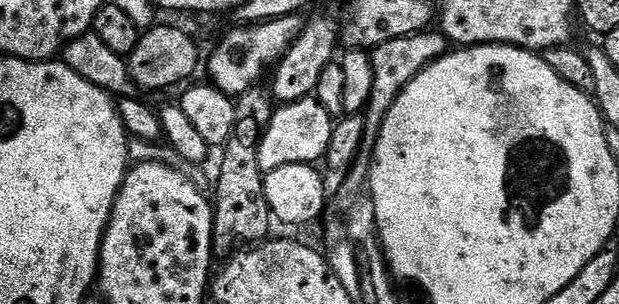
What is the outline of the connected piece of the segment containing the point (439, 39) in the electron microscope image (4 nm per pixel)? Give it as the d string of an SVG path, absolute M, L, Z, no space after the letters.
M427 30L418 32L415 36L404 38L392 38L380 46L376 46L370 52L372 58L372 98L366 104L366 129L363 132L362 143L366 146L373 146L378 143L378 135L386 116L392 110L396 98L416 78L416 74L423 72L434 60L446 55L448 41L441 31Z

